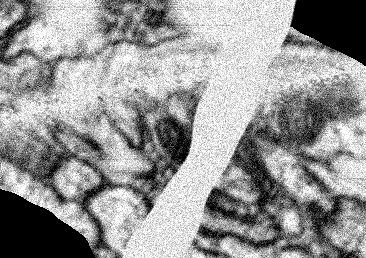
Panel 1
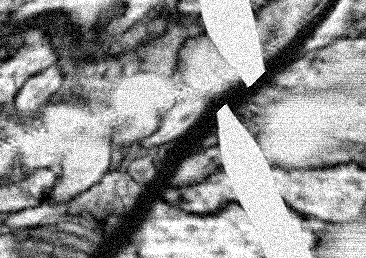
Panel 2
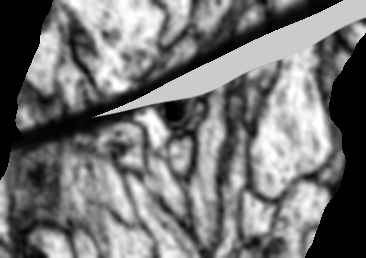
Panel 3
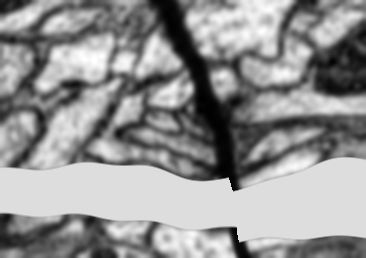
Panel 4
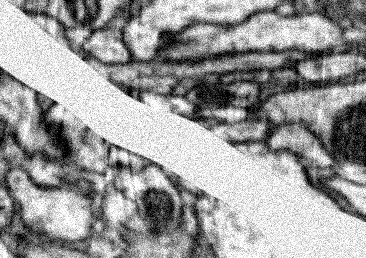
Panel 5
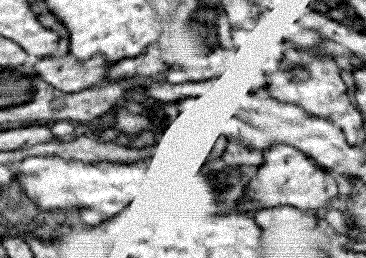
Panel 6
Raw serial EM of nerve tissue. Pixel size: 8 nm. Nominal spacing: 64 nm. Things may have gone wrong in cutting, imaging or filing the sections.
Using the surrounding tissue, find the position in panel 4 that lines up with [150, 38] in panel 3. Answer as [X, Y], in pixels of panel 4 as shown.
[253, 44]

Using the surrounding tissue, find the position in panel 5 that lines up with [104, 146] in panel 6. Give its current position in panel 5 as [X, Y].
[263, 68]

